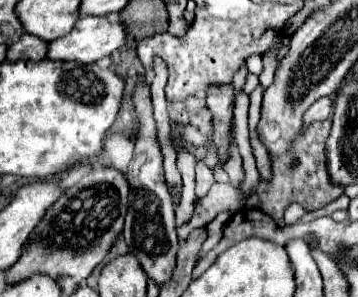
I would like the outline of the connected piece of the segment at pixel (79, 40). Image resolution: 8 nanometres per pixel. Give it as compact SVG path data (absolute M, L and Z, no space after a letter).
M80 17L72 31L64 37L58 37L48 43L46 59L52 61L78 61L78 63L94 63L106 55L110 55L114 49L124 45L124 25L122 23L110 23L106 17Z

